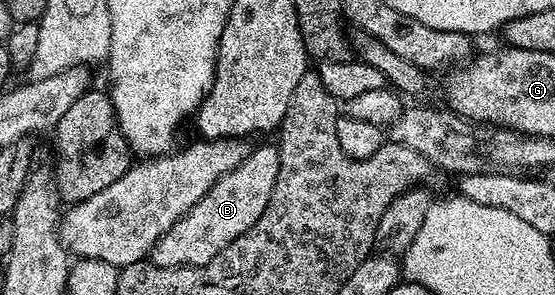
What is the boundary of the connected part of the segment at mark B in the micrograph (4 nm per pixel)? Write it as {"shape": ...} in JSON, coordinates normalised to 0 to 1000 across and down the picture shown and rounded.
{"shape":[[[458,498],[431,566],[395,603],[395,617],[387,617],[387,631],[380,631],[380,644],[373,644],[373,658],[366,658],[366,671],[359,671],[359,685],[351,685],[351,698],[344,698],[344,712],[337,712],[337,725],[330,725],[330,739],[323,739],[315,766],[308,766],[308,780],[301,780],[301,793],[294,793],[286,820],[279,820],[272,892],[295,908],[350,908],[380,888],[380,875],[387,875],[395,847],[423,820],[431,793],[452,780],[467,725],[481,712],[481,685],[488,671],[488,644],[495,644],[505,559],[497,498]]]}

